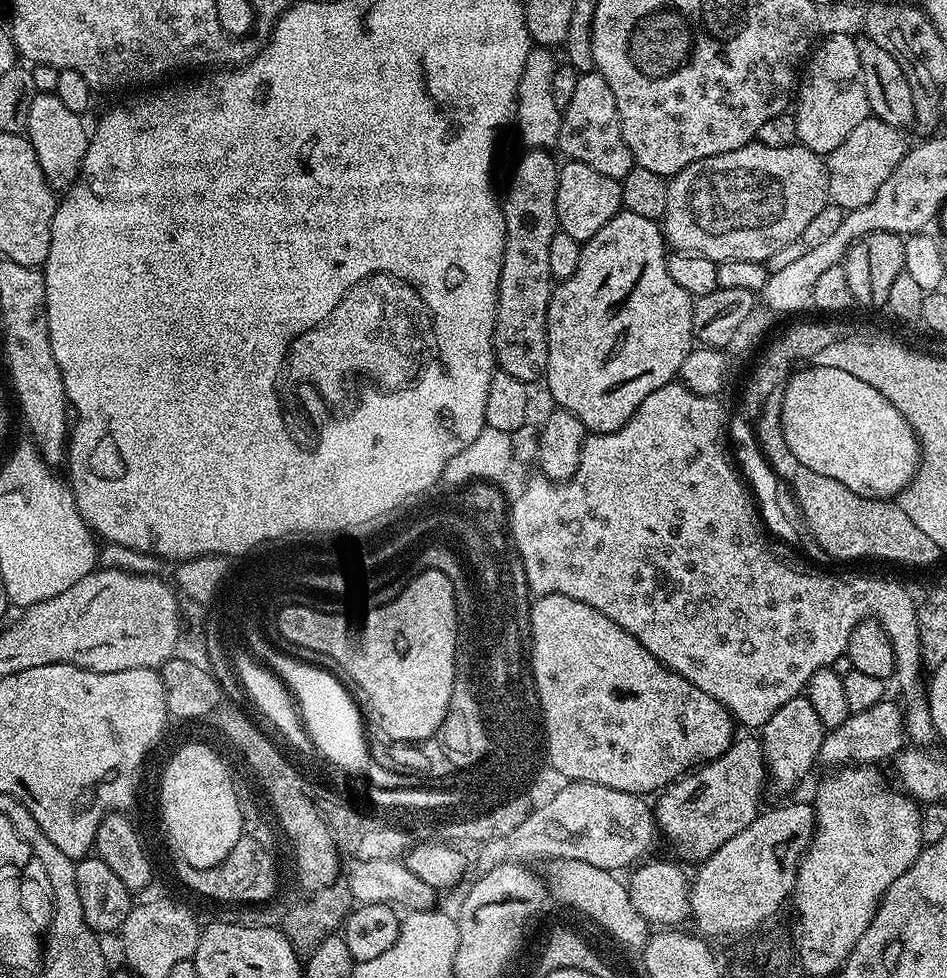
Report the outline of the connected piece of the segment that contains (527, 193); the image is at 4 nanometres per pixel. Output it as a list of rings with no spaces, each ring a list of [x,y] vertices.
[[[534,148],[523,153],[525,156],[516,164],[516,169],[512,172],[512,181],[508,184],[508,197],[503,197],[504,205],[504,221],[506,222],[506,246],[504,247],[504,261],[502,262],[502,274],[498,282],[498,302],[496,303],[496,329],[494,330],[494,338],[492,339],[492,348],[496,352],[496,363],[499,371],[506,374],[514,374],[514,378],[525,382],[536,382],[541,379],[548,371],[548,307],[550,306],[550,298],[552,297],[552,289],[554,281],[550,274],[550,241],[553,240],[554,234],[558,230],[556,222],[556,191],[558,190],[558,178],[560,177],[560,169],[558,160],[552,157],[551,151]]]

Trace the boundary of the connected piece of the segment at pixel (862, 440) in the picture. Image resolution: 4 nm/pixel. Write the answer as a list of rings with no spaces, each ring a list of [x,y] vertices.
[[[823,363],[817,368],[808,367],[810,366],[793,371],[782,388],[780,425],[782,426],[782,434],[786,438],[789,457],[802,462],[802,466],[810,466],[810,470],[814,470],[818,474],[826,474],[826,478],[834,478],[834,482],[842,482],[842,486],[846,486],[846,490],[854,490],[854,494],[862,494],[871,500],[888,500],[899,497],[904,487],[915,478],[916,469],[920,466],[920,442],[912,433],[912,427],[904,420],[904,415],[881,392],[874,390],[874,386],[862,382],[862,378],[854,378],[854,374],[846,374],[846,370],[831,368]]]

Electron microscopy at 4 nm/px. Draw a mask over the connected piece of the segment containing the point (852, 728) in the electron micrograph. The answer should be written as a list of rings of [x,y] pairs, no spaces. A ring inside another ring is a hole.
[[[885,698],[867,710],[851,713],[842,726],[825,731],[819,763],[832,766],[876,766],[879,760],[891,761],[906,747],[904,716],[901,705]]]

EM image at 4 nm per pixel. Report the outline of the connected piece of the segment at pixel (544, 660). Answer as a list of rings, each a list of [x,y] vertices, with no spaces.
[[[562,594],[536,596],[533,601],[532,613],[528,616],[528,624],[532,627],[532,680],[536,683],[536,696],[540,699],[539,715],[549,724],[547,737],[552,739],[552,743],[549,746],[548,764],[555,770],[564,774],[571,782],[590,782],[598,786],[610,786],[614,790],[622,790],[635,796],[647,797],[648,792],[659,793],[689,770],[726,754],[738,728],[732,713],[724,709],[722,702],[710,698],[706,690],[698,690],[694,682],[682,678],[677,672],[672,672],[665,664],[658,662],[658,658],[654,658],[654,654],[650,654],[650,650],[646,650],[646,646],[642,646],[638,638],[634,638],[634,634],[626,634],[626,630],[622,630],[618,622],[610,622],[610,618],[594,610],[594,606],[586,606],[586,602],[578,602]]]

